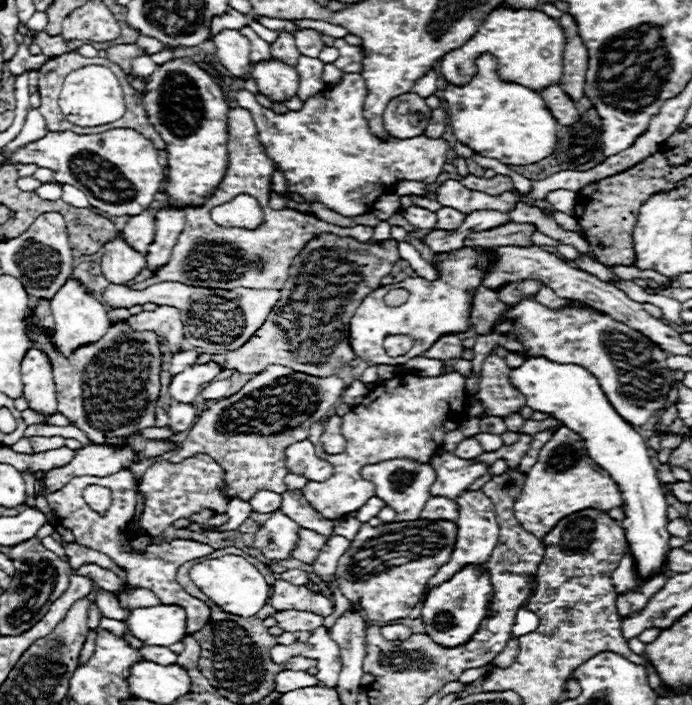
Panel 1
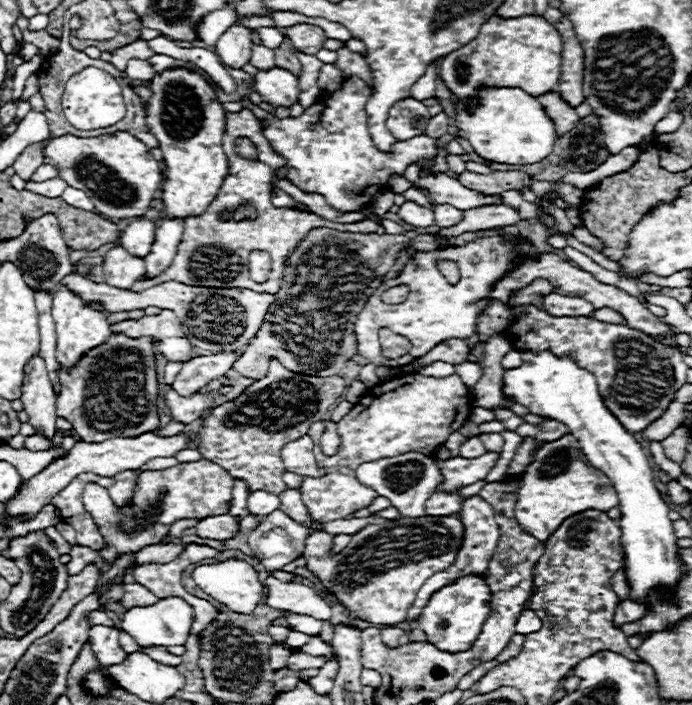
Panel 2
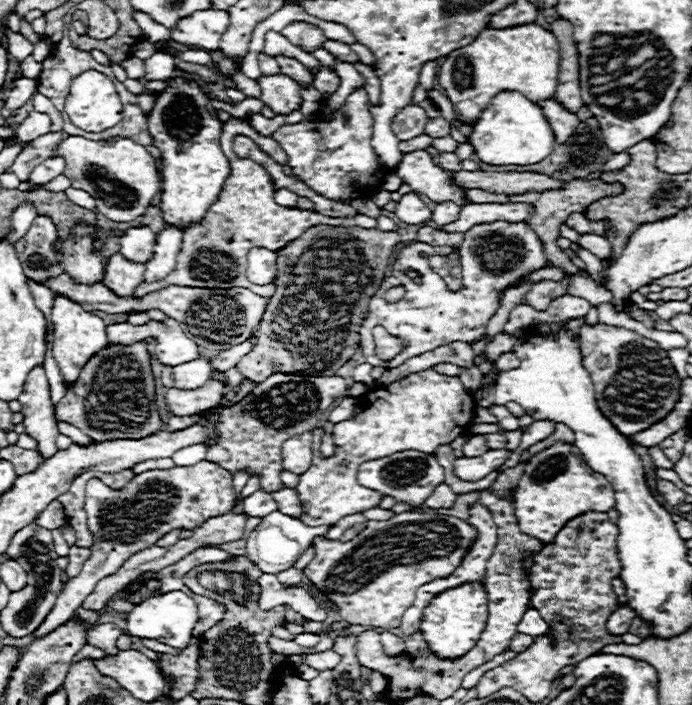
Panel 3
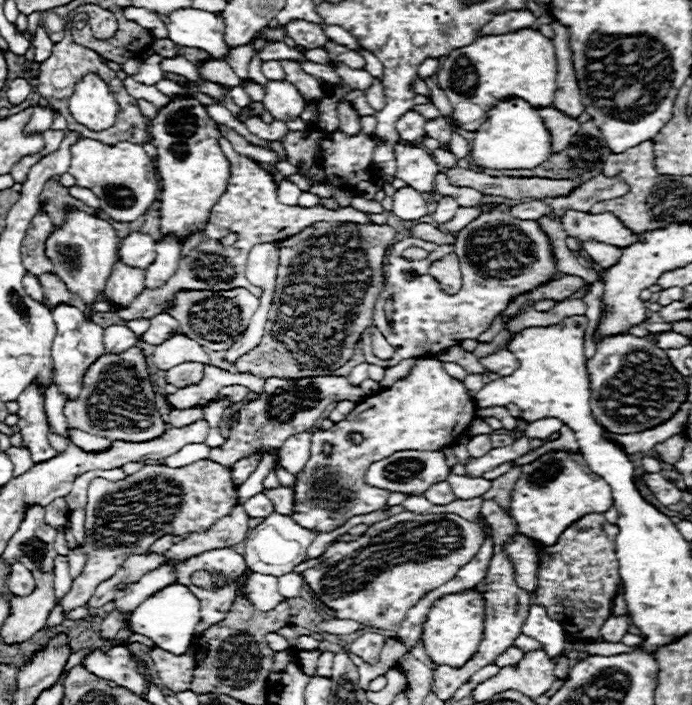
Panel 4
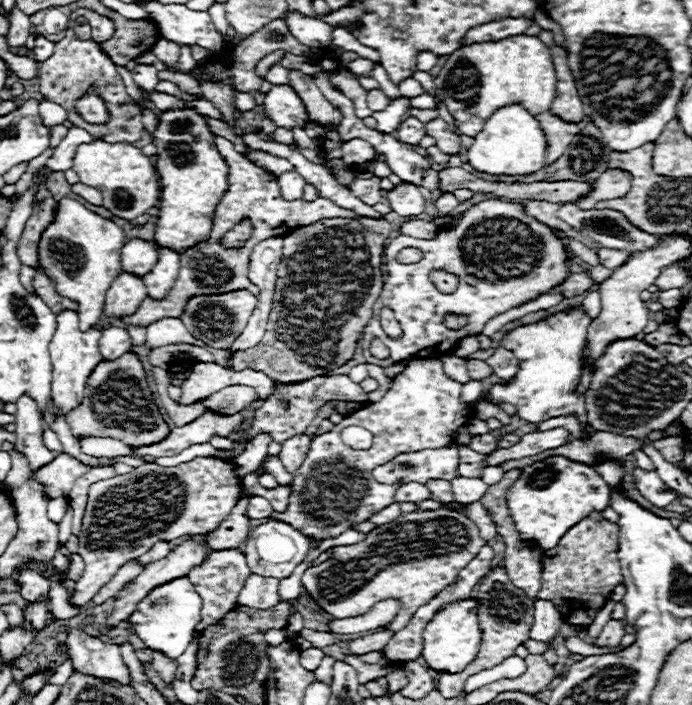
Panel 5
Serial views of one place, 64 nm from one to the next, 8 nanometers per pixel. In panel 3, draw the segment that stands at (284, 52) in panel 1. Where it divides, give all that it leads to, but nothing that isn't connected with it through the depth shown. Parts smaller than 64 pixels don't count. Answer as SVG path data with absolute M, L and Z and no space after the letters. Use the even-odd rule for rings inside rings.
M278 56L276 60L278 60L280 68L282 68L282 74L290 76L290 78L296 80L300 86L308 86L308 84L314 80L314 76L312 76L312 74L306 70L306 66L302 66L298 60L286 58L286 56Z

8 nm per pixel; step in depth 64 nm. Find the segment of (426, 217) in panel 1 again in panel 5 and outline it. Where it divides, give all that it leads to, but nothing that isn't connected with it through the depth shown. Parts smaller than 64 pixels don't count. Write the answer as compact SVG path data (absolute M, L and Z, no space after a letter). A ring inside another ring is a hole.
M410 182L396 184L390 192L386 192L386 198L390 208L400 216L418 216L425 211L425 202L434 202L428 189Z

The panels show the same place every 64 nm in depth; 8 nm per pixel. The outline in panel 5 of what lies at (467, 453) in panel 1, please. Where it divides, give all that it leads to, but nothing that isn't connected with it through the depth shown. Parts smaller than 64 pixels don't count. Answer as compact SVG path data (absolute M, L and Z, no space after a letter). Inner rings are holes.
M482 434L482 436L474 436L472 438L472 444L470 444L472 450L480 452L480 454L490 454L498 448L498 440L492 436L492 434Z

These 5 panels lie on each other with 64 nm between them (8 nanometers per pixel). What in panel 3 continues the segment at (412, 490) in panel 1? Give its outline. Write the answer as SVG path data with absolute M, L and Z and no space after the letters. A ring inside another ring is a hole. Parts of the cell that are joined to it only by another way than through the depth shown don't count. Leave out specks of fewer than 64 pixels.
M406 450L406 452L396 452L392 456L380 458L380 460L370 460L362 464L358 472L358 482L366 488L374 488L386 496L396 498L398 502L408 502L412 506L418 506L430 496L430 492L444 482L444 468L440 466L436 454L424 454L418 450Z

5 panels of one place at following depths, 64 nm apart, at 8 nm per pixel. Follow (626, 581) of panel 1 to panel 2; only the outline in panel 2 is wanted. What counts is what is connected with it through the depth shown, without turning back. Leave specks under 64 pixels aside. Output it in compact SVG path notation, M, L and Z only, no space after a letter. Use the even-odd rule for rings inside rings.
M618 570L614 576L610 579L610 583L613 591L618 595L620 600L626 600L628 598L628 582L624 578L624 570Z

